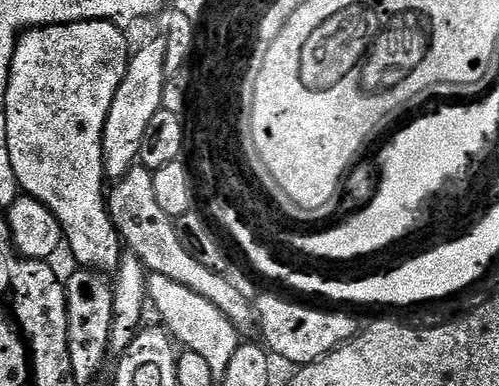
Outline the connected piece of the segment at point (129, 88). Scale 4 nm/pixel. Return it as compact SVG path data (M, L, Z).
M164 38L149 39L141 48L134 50L129 57L129 68L123 77L123 85L119 85L119 93L115 93L115 101L111 101L109 116L103 129L103 149L105 150L105 173L110 180L122 179L138 162L137 154L143 145L147 125L155 113L162 111L163 91L166 81L165 66L167 65L167 45Z

